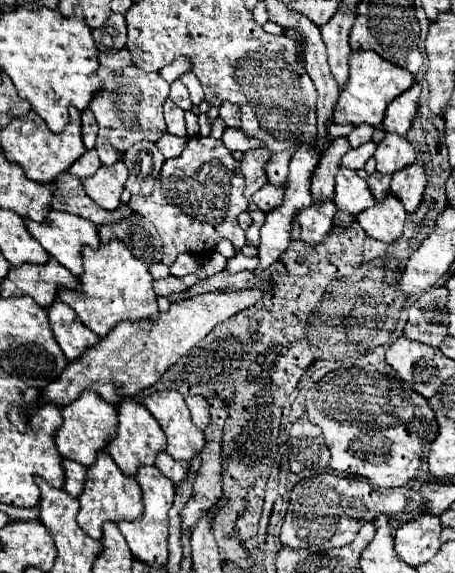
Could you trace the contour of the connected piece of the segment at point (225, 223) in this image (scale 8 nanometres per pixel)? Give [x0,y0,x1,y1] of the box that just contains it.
[129,135,249,267]

